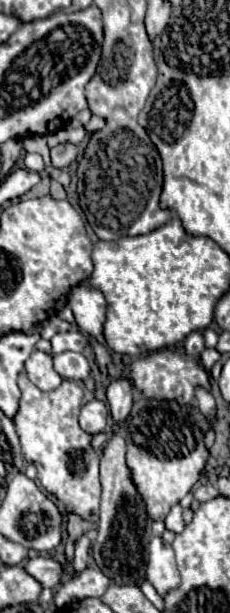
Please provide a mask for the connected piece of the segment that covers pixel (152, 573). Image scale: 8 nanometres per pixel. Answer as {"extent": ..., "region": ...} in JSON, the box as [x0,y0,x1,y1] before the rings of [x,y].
{"extent":[147,537,181,597],"region":[[[153,537],[149,545],[149,565],[147,565],[147,581],[155,587],[155,591],[165,597],[171,589],[177,589],[181,579],[175,565],[175,553],[169,543],[161,537]]]}

